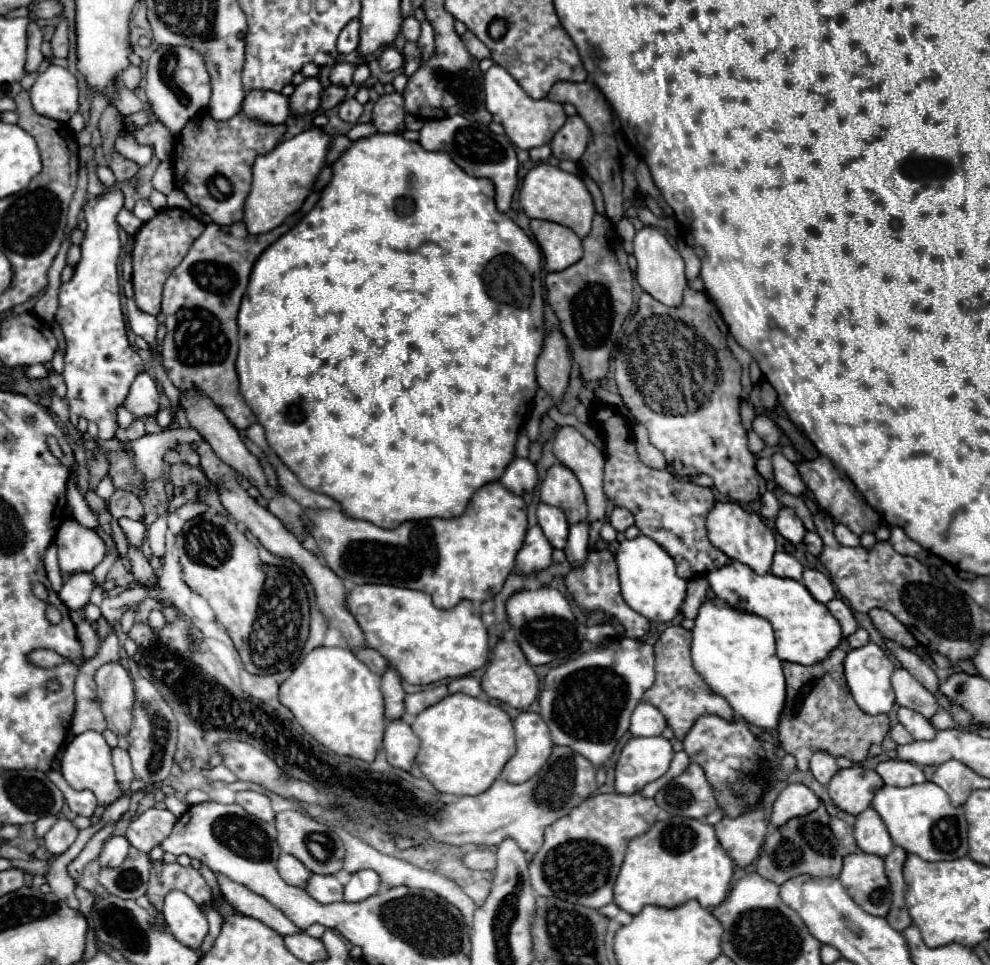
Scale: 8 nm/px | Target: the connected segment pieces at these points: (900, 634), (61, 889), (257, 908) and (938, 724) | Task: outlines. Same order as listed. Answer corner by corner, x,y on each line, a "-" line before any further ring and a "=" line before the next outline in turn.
873,608
869,612
873,624
877,626
877,630
881,632
881,636
889,638
889,640
895,640
897,644
905,646
905,648
915,648
917,646
917,640
913,638
913,634
891,614
891,612
885,612
881,608
=
95,824
95,826
87,828
87,830
81,830
81,832
79,832
79,838
75,840
75,844
73,844
65,854
57,856
57,858
51,862
51,866
49,866
47,874
45,874
47,882
51,884
51,892
53,892
59,900
67,900
67,904
69,904
71,908
79,908
79,900
77,900
77,896
75,896
75,880
71,878
67,866
69,866
71,860
77,858
77,854
79,854
79,852
83,850
83,846
97,834
99,828
101,828
101,826
=
217,874
217,882
221,886
221,892
225,896
225,900
235,906
237,912
257,918
259,922
263,922
265,926
273,928
275,932
279,932
281,936
293,936
297,932
303,932
301,928
297,928
279,908
275,908
273,904
269,904
263,896
251,892
249,888
=
939,706
939,710
935,712
935,716
929,720
937,730
949,730
949,728
959,728
959,724
953,720
951,712
943,706

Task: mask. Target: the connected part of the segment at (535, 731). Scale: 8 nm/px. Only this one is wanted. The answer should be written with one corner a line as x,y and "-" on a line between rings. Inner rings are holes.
521,712
513,720
513,726
517,736
517,752
505,764
501,778
513,784
521,784
543,768
543,764
551,756
553,742
549,728
545,728
545,722
535,712

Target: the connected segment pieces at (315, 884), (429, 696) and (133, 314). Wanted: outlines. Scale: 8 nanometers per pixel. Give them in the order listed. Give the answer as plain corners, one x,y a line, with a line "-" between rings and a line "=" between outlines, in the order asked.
313,874
307,884
307,894
311,894
321,904
341,902
343,900
343,884
335,876
321,876
=
441,684
441,686
435,686
435,688
429,688
429,690
421,690
421,692
415,692
415,694
407,694
405,696
405,708
407,708
407,714
409,716
417,716
419,712
423,712
425,708
437,704
439,700
443,700
447,696
447,686
=
133,300
127,302
127,316
129,316
131,330
133,330
137,336
145,338
145,340
149,342
149,346
151,346
151,352
153,352
155,334
157,334
157,326
159,326
157,318
151,316
151,314
147,314
147,312
141,312
141,310
135,306

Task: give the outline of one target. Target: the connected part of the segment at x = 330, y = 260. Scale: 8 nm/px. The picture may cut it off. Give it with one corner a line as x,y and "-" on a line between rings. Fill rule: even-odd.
373,134
355,140
333,164
333,178
325,186
319,202
315,208
287,234
280,237
275,243
269,246
259,260
253,266
251,280
247,286
247,292
243,296
237,316
239,324
239,356
236,360
236,371
239,378
239,390
249,404
249,408
255,412
259,424
265,428
267,442
271,450
287,464
287,468
297,474
303,486
331,496
335,502
341,504
343,512
347,516
353,516
357,520
369,520
371,524
377,524
379,528
397,528
401,522
407,520
425,520
425,518
457,518
465,510
467,502
471,500
473,492
481,488
483,484
489,484
493,480
499,480
515,456
515,440
519,434
519,428
524,425
526,418
530,416
533,396
535,396
538,385
535,382
535,362
537,356
541,354
543,340
545,340
545,330
543,330
543,292
541,292
541,252
539,248
531,242
531,238
504,213
499,212
461,212
461,208
495,208
495,188
493,182
487,178
473,178
465,174
457,164
453,164
451,156
447,152
429,152
421,148
419,142
409,142
401,134

